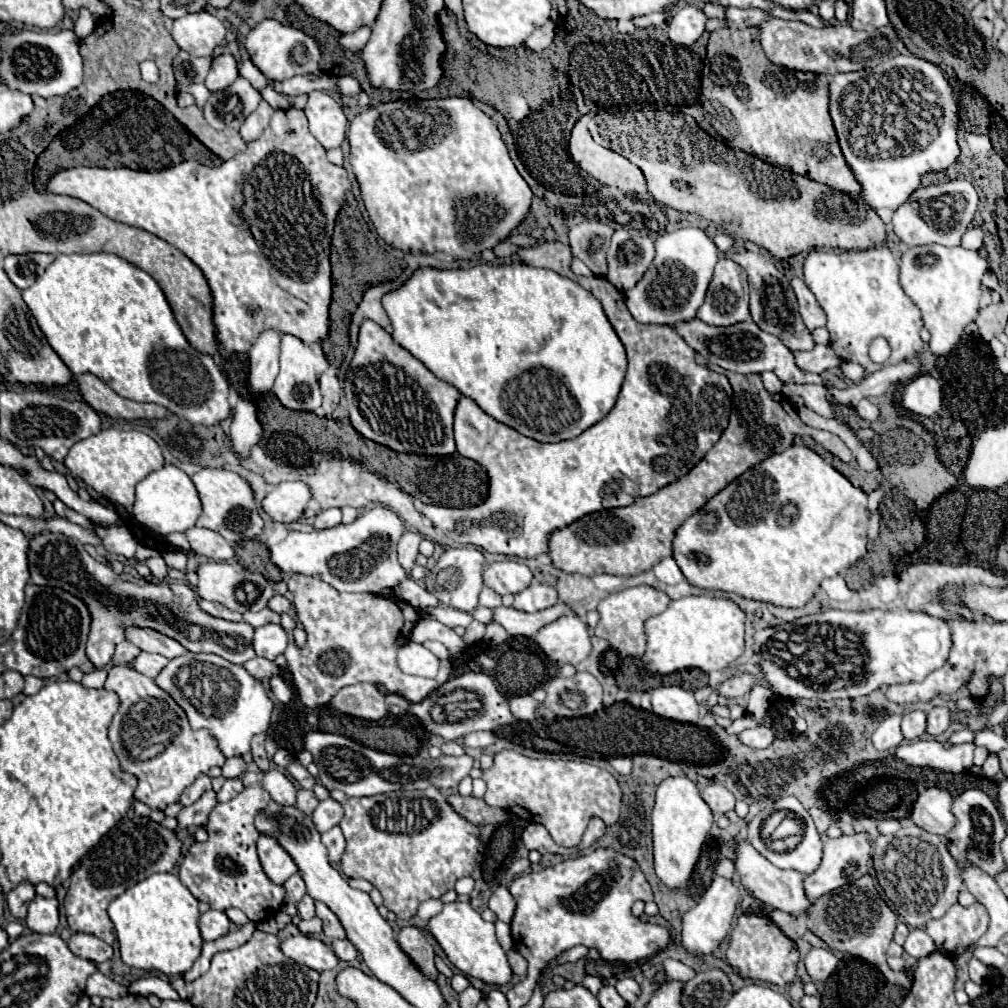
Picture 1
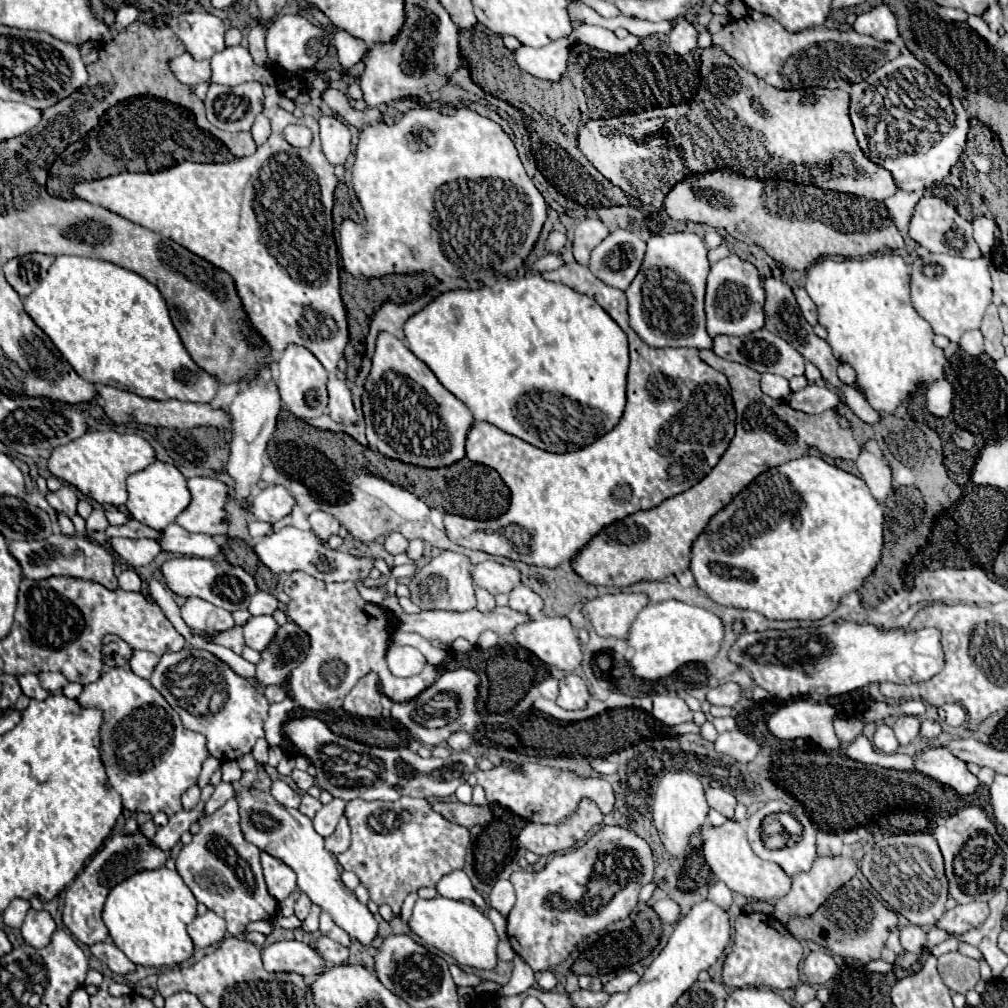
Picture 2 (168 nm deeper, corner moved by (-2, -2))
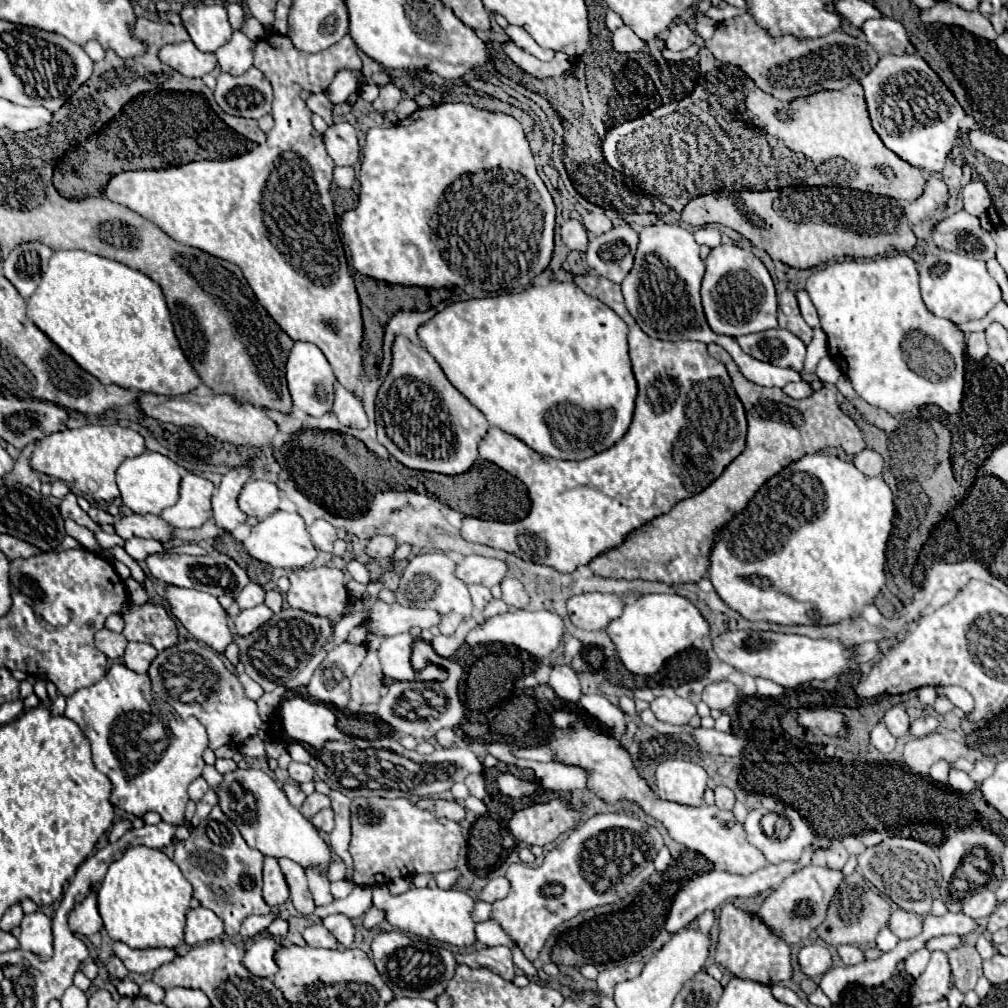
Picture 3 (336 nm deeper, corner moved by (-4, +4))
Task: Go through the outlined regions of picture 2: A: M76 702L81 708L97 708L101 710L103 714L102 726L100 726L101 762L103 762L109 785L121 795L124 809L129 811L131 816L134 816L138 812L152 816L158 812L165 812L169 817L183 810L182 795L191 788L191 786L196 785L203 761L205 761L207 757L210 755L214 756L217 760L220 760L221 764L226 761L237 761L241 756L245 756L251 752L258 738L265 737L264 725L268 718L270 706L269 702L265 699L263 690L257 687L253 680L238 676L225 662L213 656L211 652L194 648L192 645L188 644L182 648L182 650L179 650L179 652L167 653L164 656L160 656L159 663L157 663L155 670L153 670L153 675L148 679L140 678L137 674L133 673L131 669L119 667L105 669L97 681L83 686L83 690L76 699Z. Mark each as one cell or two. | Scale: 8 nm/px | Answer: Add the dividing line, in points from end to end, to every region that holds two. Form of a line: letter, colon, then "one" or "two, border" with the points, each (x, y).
A: two, border (148, 678), (149, 683), (180, 717), (180, 722), (205, 738), (206, 750), (210, 754)

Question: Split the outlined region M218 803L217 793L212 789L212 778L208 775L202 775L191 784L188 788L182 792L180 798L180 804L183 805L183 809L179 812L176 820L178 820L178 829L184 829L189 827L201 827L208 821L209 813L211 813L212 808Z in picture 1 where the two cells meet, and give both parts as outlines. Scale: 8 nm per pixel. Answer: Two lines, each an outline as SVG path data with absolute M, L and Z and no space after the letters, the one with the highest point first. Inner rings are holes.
M208 775L199 776L191 786L182 792L180 804L182 804L183 807L194 804L204 792L209 791L210 789L212 789L212 778L209 778Z
M213 789L204 792L194 804L181 809L176 818L176 820L178 820L178 829L192 826L201 827L203 824L206 824L209 813L211 813L212 808L215 808L217 803L217 793L215 793Z

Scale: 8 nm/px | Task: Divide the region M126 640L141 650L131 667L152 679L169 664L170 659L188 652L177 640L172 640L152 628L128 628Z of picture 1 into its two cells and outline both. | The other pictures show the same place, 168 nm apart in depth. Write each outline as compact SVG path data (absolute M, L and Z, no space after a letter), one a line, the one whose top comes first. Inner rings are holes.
M128 628L126 640L143 652L160 654L168 659L178 658L188 652L177 640L172 640L152 628Z
M141 651L139 655L135 657L135 661L131 667L133 667L136 672L154 679L169 662L170 659L165 658L165 656L160 656L160 654Z

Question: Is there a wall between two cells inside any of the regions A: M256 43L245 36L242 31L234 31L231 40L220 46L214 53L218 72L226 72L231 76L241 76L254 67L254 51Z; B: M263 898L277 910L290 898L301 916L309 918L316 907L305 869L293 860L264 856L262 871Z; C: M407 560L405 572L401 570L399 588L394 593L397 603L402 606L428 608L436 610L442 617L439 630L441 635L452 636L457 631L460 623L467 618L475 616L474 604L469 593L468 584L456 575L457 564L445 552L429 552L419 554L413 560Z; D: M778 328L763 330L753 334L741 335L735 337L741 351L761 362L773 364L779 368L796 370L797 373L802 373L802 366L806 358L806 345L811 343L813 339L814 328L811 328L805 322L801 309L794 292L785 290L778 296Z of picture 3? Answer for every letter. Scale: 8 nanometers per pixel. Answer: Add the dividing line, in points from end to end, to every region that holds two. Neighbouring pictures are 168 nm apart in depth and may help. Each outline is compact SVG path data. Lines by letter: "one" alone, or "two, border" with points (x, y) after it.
A: one
B: two, border (278, 859), (278, 865), (284, 875), (290, 897)
C: one
D: two, border (778, 328), (784, 328), (792, 332), (805, 345)

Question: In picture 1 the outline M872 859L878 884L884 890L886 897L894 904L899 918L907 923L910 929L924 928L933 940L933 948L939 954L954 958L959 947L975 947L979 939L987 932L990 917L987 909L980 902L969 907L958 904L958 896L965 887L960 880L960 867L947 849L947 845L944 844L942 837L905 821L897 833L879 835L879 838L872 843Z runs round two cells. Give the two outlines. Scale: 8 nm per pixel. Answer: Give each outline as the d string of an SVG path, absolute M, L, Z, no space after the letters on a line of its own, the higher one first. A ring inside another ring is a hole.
M907 821L897 833L879 835L872 843L872 859L878 884L910 929L922 929L928 920L945 916L958 903L958 896L965 888L960 880L960 867L944 839Z
M980 902L969 907L956 903L945 916L928 920L923 928L939 954L954 958L959 947L975 947L987 932L989 923L987 909Z

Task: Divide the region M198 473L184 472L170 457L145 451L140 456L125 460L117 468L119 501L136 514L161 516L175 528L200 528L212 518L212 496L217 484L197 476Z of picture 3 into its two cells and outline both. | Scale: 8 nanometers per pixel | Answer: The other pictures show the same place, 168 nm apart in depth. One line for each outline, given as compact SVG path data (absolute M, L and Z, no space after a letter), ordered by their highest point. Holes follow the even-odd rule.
M145 451L140 456L125 460L117 468L116 473L116 482L120 491L119 501L136 514L160 516L163 510L177 504L183 472L183 468L170 457L157 452Z
M183 472L180 498L160 516L175 528L200 528L212 518L212 496L217 487L207 478L197 476L199 472Z

